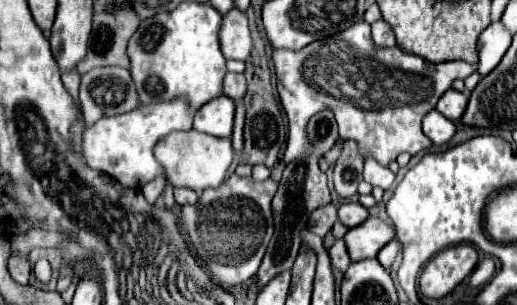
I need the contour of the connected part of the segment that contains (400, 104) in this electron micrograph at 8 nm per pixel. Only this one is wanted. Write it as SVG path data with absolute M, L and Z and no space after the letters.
M358 22L348 30L324 40L316 40L302 50L274 50L274 66L278 78L278 94L288 116L288 148L284 162L302 161L311 149L306 132L308 120L318 110L334 110L340 136L358 142L362 158L374 158L380 166L388 166L400 152L418 154L432 146L422 132L422 118L440 96L452 88L456 78L478 72L478 64L442 62L430 64L420 56L402 52L400 48L380 48L370 38L370 24Z

